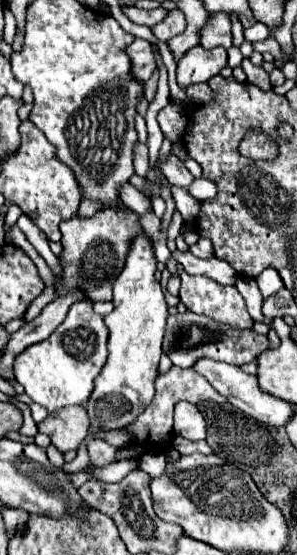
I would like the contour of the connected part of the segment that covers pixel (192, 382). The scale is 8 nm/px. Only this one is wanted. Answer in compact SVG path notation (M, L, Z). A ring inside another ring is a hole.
M171 367L167 373L159 373L157 377L157 393L155 399L151 401L151 405L135 419L135 423L131 423L125 431L131 437L131 443L135 453L141 455L145 449L149 449L145 445L145 437L151 437L151 443L167 443L173 437L173 409L179 401L189 401L189 403L199 403L199 401L209 400L216 407L222 407L227 401L225 397L220 395L211 385L209 381L205 381L201 375L197 375L193 369L179 369L179 367ZM151 423L153 423L153 431L151 431Z

